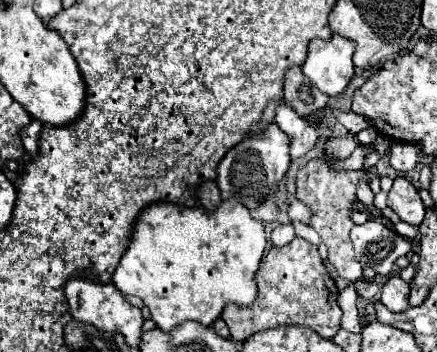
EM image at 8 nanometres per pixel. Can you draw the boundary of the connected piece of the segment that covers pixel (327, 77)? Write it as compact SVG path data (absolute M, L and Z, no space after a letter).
M333 34L331 40L311 40L301 70L321 92L337 96L355 74L351 60L353 48L353 40L339 34Z

